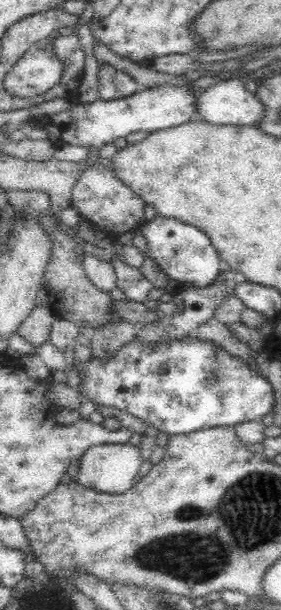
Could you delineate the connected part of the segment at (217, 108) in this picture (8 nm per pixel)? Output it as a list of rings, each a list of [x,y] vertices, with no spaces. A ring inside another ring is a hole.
[[[235,77],[207,87],[198,97],[195,113],[211,124],[255,126],[263,121],[265,106],[256,93],[247,91],[241,77]]]

